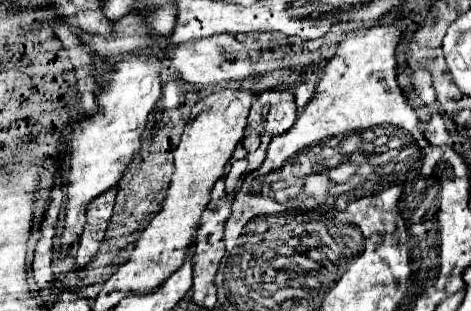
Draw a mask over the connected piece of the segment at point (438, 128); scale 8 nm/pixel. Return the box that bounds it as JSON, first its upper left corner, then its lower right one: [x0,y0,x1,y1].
[423,100,451,146]

